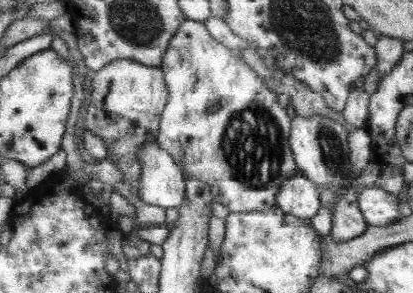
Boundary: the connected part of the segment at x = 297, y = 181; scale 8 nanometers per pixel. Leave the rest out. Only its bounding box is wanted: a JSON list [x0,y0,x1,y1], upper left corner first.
[277,168,322,220]

